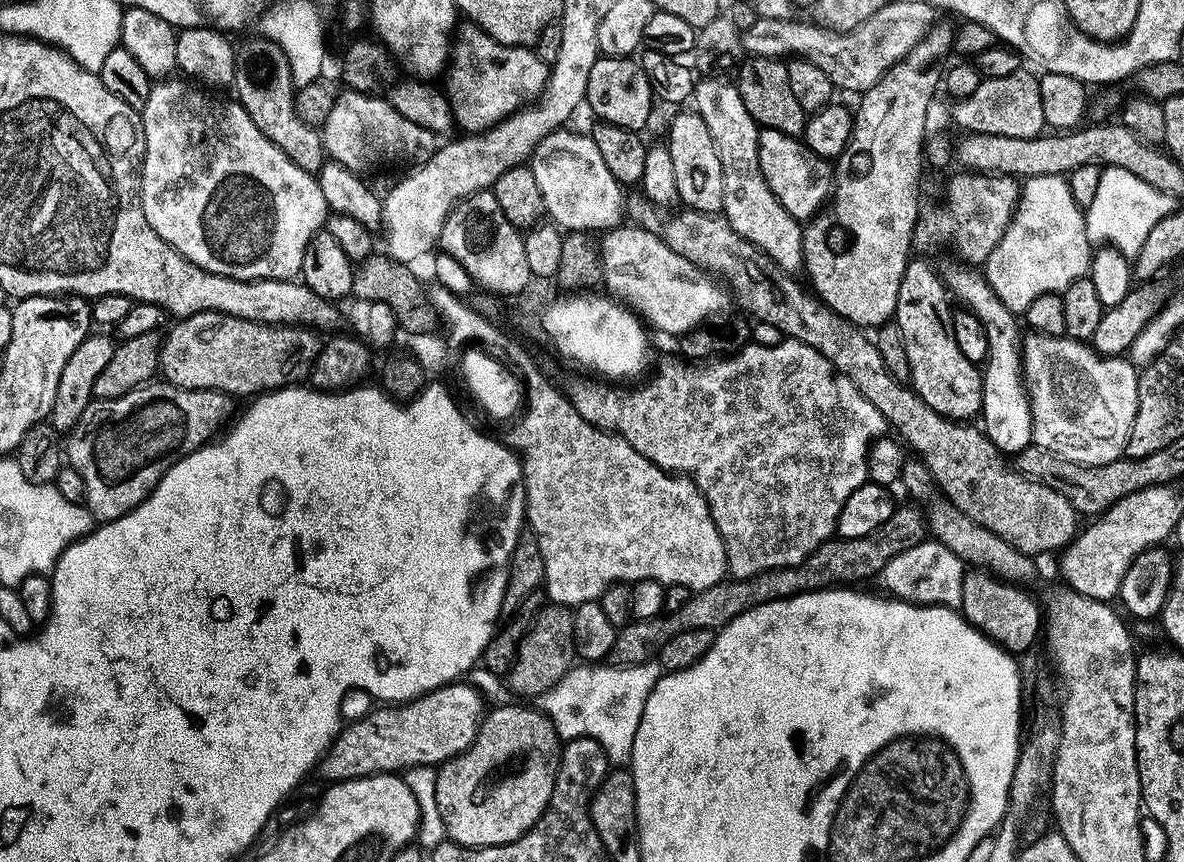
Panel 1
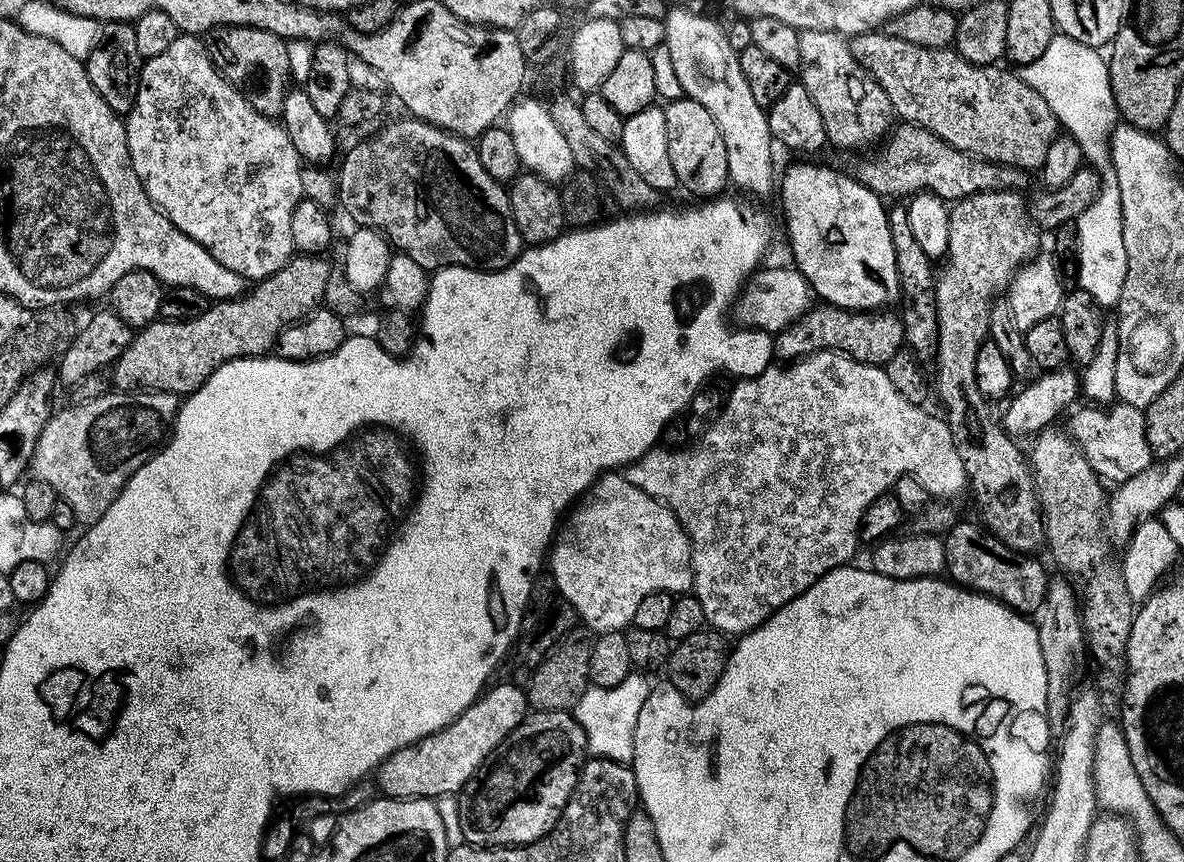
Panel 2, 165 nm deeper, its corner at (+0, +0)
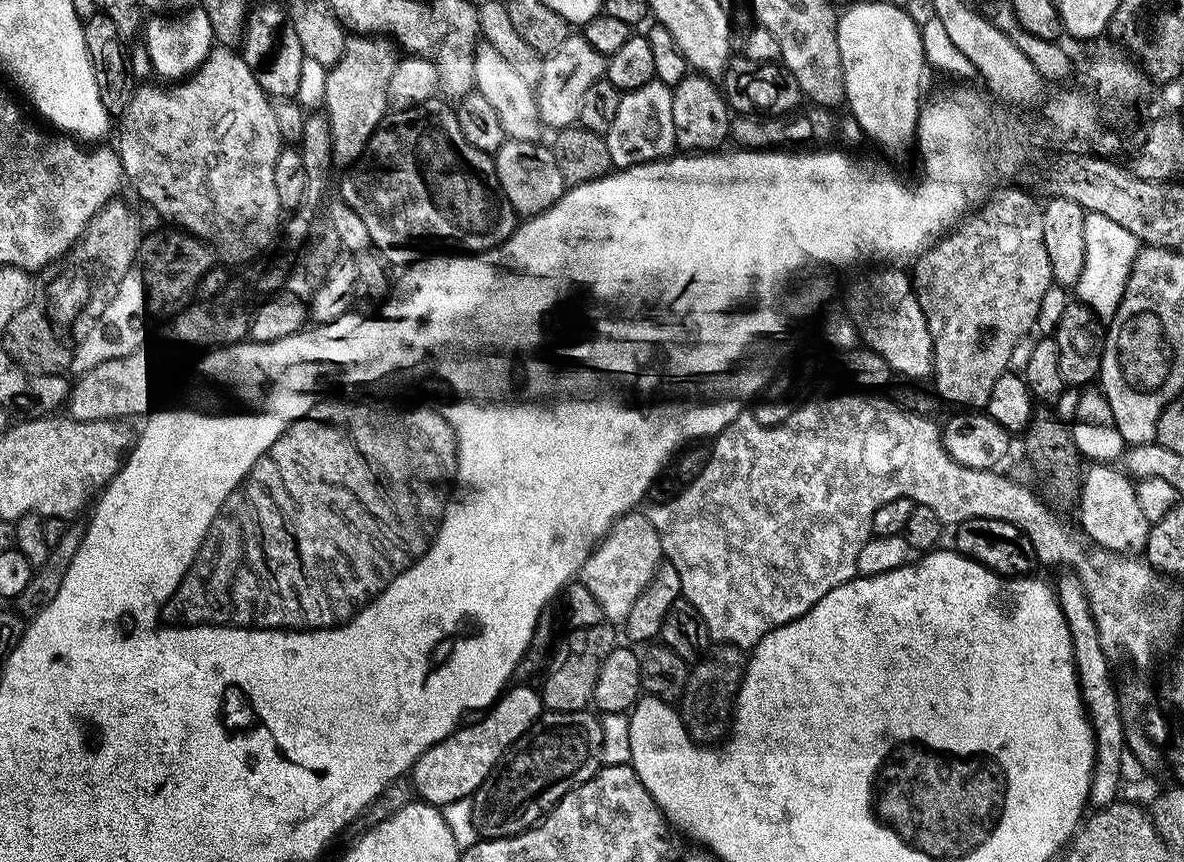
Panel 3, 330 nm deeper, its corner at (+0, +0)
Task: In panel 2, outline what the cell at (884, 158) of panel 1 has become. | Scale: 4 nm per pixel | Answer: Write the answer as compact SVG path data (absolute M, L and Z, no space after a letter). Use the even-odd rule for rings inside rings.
M817 303L803 312L794 323L774 336L774 356L777 361L791 362L812 352L841 352L858 362L884 363L901 351L906 344L906 325L892 310L850 312L833 304Z

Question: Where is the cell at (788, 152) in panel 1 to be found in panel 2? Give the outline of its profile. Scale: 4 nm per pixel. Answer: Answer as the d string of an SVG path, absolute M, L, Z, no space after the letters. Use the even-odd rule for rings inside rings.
M792 164L784 172L784 177L779 177L778 192L780 188L780 208L784 211L784 228L788 231L788 244L792 247L794 267L806 278L809 288L823 303L833 304L836 308L847 308L850 312L870 312L884 310L892 303L895 305L900 298L900 275L896 265L896 251L894 242L890 238L890 226L888 225L888 208L885 201L866 185L862 185L847 171L839 172L836 168L827 168L824 164Z

